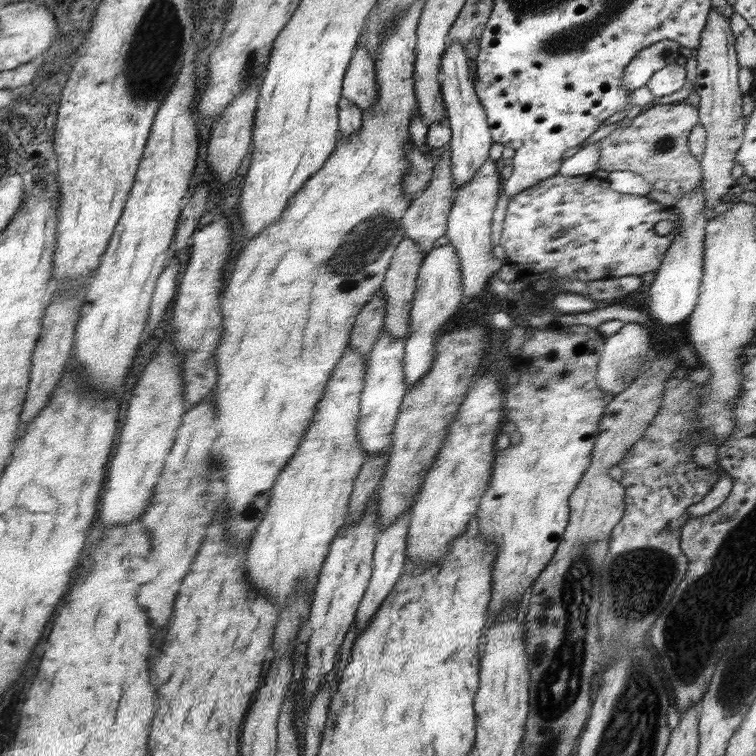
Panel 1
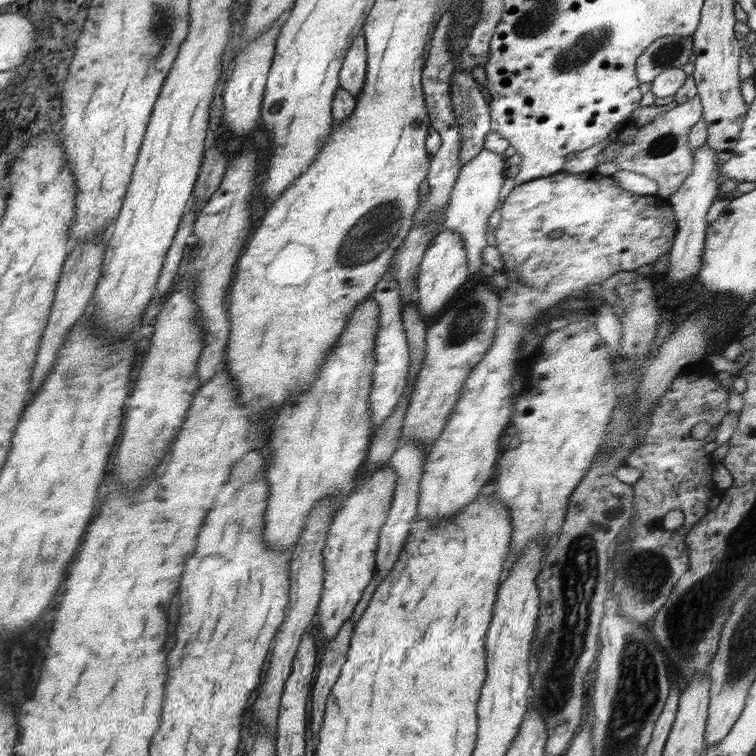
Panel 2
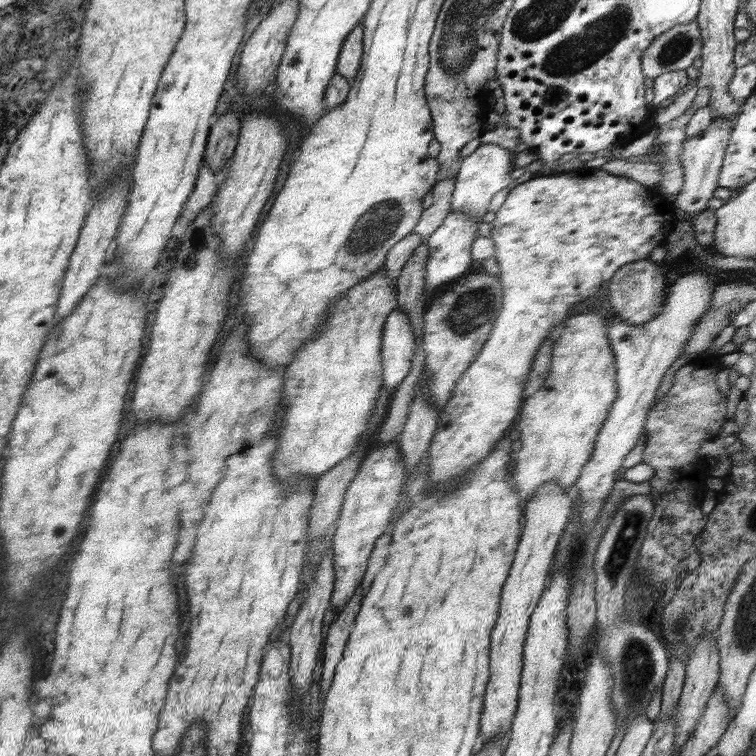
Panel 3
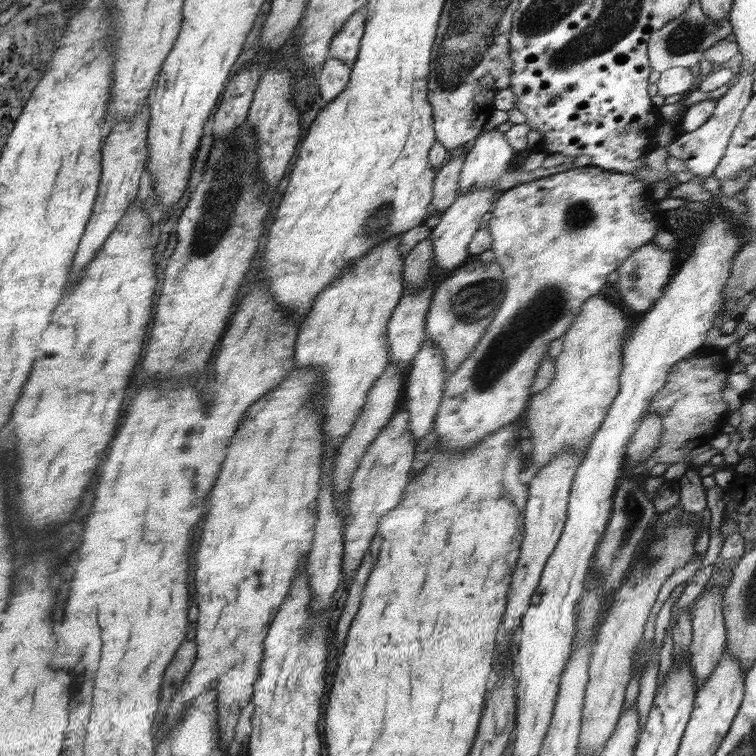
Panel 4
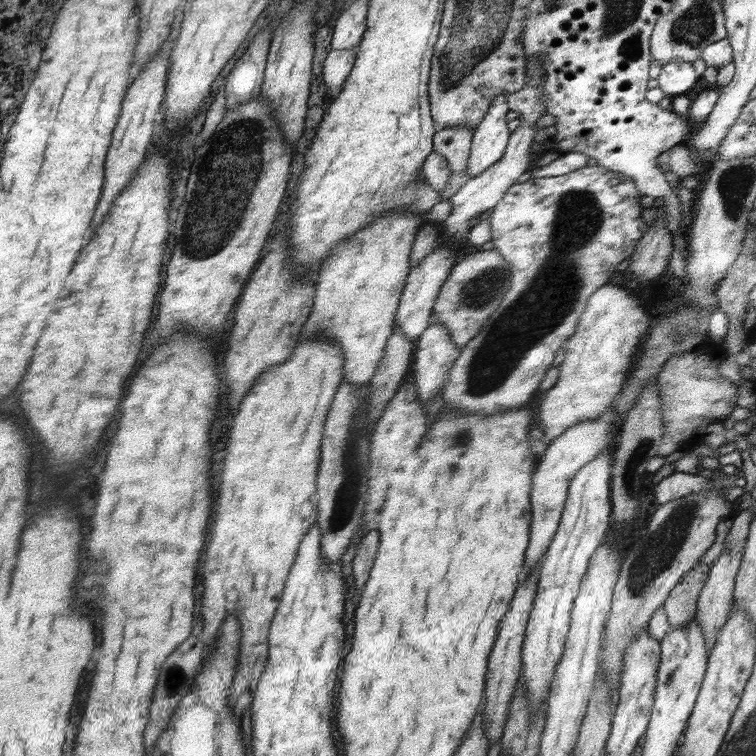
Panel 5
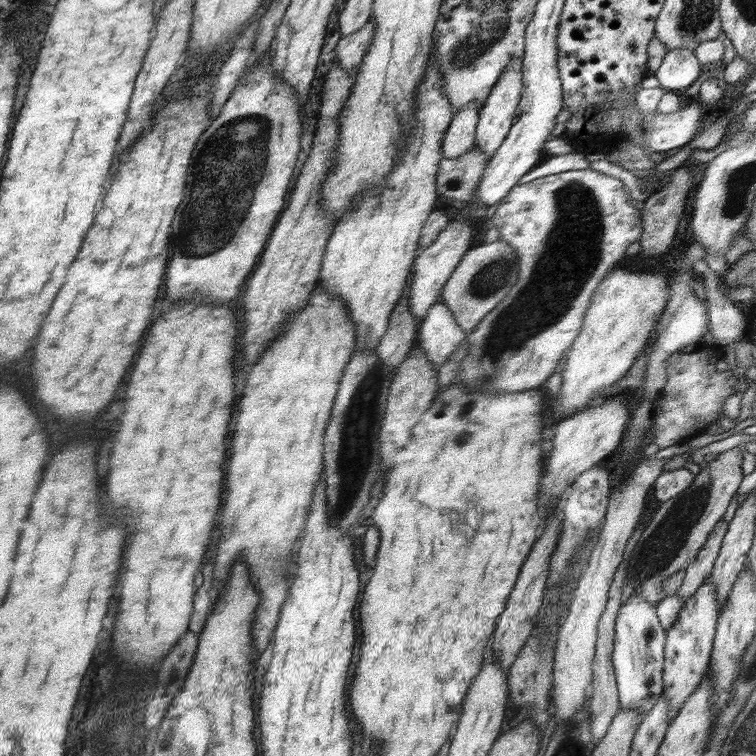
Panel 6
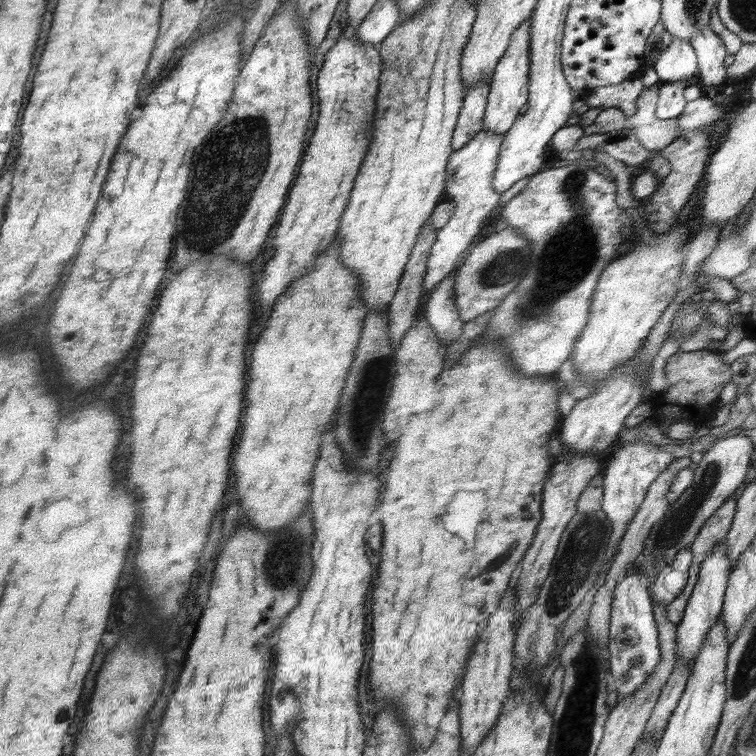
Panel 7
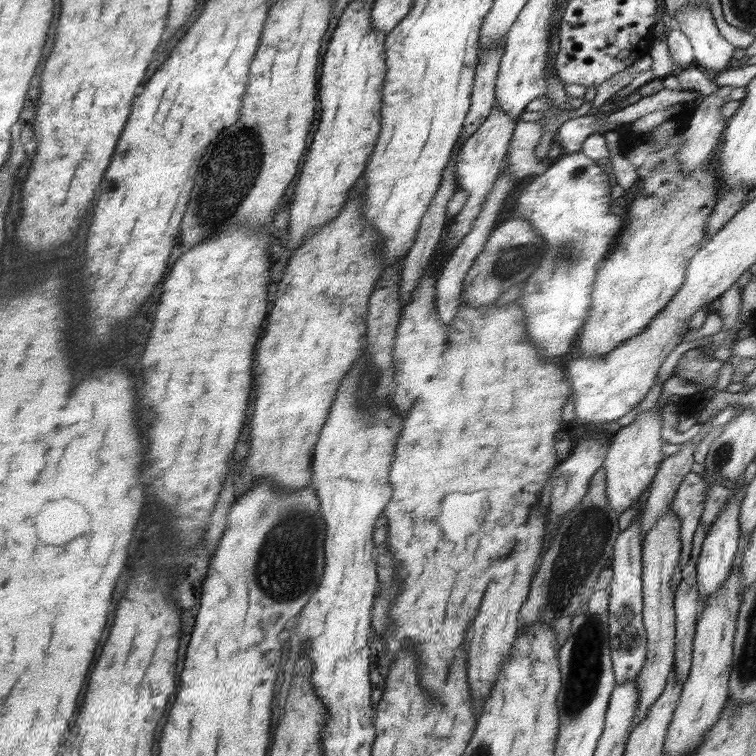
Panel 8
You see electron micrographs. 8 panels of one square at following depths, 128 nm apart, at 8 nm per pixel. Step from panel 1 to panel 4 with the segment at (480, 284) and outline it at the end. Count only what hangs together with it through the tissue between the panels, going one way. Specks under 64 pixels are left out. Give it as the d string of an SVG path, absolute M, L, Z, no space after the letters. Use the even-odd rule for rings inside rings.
M498 129L482 131L481 136L478 137L477 141L473 142L472 145L473 147L469 153L465 155L461 178L458 182L460 196L464 196L468 194L468 192L472 192L472 190L480 190L480 188L482 188L482 190L484 190L484 188L492 188L492 190L504 192L514 188L514 186L526 184L526 182L535 179L576 168L576 165L571 163L560 164L549 168L540 166L533 171L513 170L509 164L514 161L516 156L516 154L514 154L514 148L506 142L504 132L498 132Z

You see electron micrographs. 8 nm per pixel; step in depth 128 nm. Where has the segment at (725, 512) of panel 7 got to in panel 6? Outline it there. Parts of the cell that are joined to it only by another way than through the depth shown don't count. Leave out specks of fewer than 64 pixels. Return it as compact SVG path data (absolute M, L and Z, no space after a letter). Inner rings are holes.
M724 519L720 520L714 530L708 535L706 544L698 551L696 560L685 568L684 578L678 591L674 596L680 596L683 604L690 600L700 585L711 576L711 570L714 567L714 562L719 556L722 540L727 532L728 523Z

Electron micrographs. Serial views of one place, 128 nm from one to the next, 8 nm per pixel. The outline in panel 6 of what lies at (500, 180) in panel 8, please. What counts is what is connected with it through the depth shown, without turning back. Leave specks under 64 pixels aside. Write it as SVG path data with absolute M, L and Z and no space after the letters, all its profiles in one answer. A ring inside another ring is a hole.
M442 300L433 304L418 325L418 344L439 369L468 334L460 328L453 312Z

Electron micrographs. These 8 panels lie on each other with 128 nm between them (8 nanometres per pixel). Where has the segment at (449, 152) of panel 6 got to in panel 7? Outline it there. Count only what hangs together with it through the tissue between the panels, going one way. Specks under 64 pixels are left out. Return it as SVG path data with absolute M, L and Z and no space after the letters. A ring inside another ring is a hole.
M482 80L466 92L457 129L453 133L454 151L484 130L482 122L485 121L485 110L489 102L490 82L492 80Z

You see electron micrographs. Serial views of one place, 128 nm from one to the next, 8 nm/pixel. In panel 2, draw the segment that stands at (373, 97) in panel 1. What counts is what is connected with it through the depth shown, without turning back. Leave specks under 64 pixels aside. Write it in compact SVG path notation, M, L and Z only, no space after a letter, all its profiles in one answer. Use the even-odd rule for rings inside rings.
M357 36L346 54L345 64L340 71L340 88L359 95L368 76L368 44L363 36Z

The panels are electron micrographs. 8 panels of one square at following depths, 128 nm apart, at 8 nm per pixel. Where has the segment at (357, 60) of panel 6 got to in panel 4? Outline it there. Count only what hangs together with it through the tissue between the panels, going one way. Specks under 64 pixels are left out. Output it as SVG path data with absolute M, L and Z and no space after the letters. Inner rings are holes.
M330 57L330 60L317 73L318 92L324 102L330 102L337 98L337 94L347 88L352 70L342 60Z

